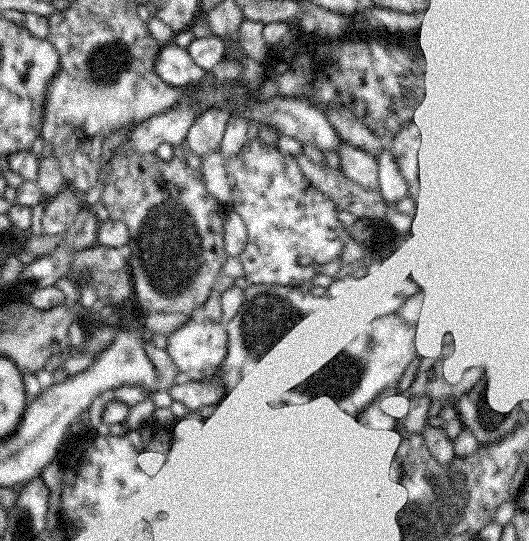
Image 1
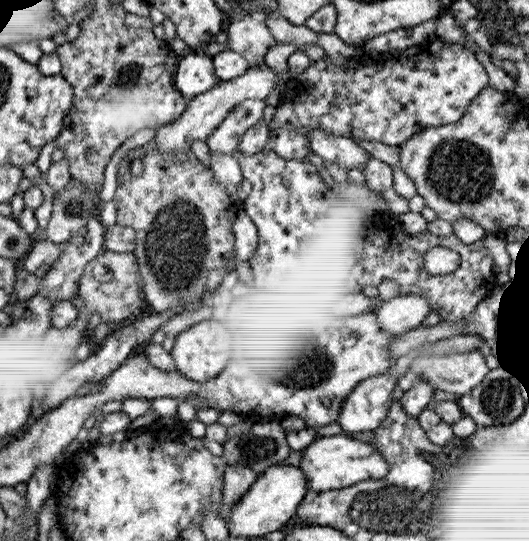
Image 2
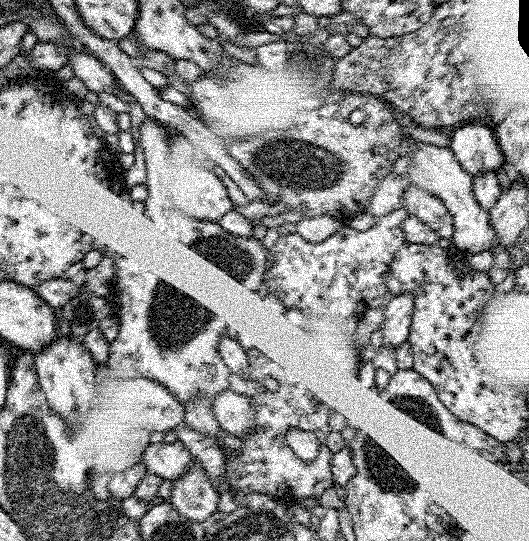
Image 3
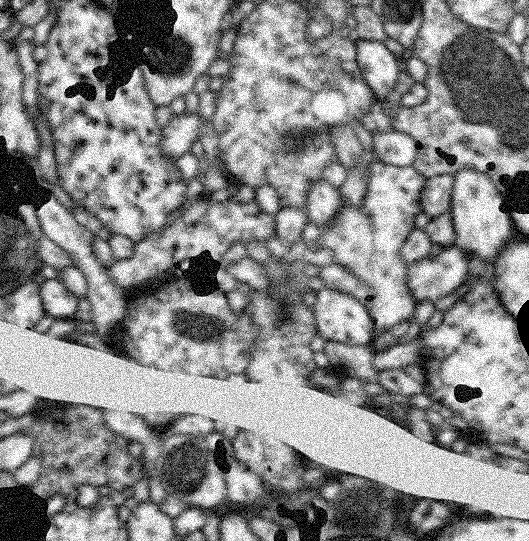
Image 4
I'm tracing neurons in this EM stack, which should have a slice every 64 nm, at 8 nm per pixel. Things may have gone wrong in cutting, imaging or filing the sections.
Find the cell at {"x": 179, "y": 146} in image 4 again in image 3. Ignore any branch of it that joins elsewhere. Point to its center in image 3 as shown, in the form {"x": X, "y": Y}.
{"x": 398, "y": 313}

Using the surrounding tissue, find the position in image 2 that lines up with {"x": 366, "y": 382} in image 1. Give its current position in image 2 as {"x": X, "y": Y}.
{"x": 345, "y": 374}

